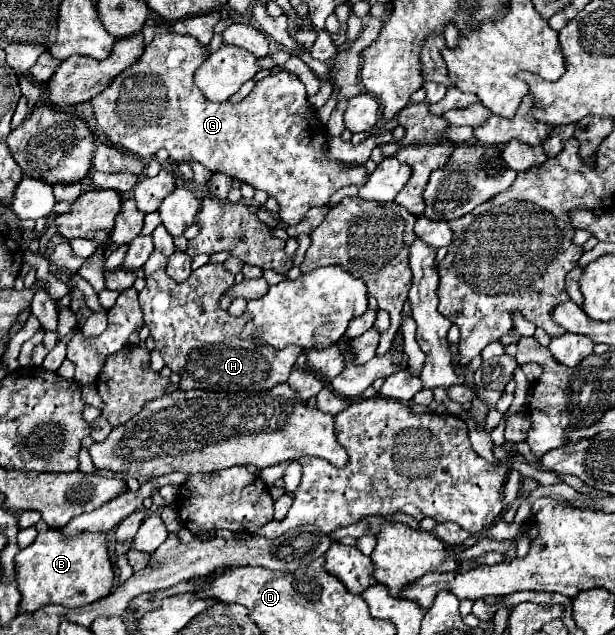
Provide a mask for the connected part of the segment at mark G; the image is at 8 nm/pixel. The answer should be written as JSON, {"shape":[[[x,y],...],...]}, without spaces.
{"shape":[[[156,32],[154,40],[146,46],[142,58],[120,72],[112,84],[90,100],[94,116],[102,132],[122,148],[138,154],[140,158],[152,158],[160,148],[166,148],[172,160],[194,158],[210,172],[224,172],[240,182],[254,186],[256,190],[266,190],[280,204],[280,218],[286,224],[298,224],[306,212],[314,206],[326,206],[330,196],[344,186],[364,186],[368,182],[368,172],[364,164],[344,164],[328,158],[328,132],[320,124],[316,112],[308,104],[306,88],[300,78],[292,72],[278,72],[276,76],[266,76],[256,82],[252,92],[240,102],[208,102],[192,80],[196,66],[204,62],[208,50],[192,36],[178,36],[170,32]]]}

